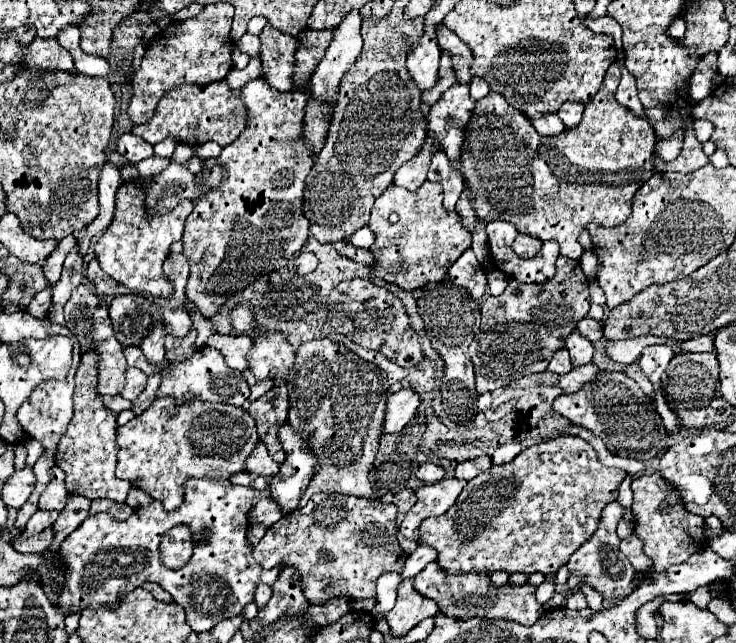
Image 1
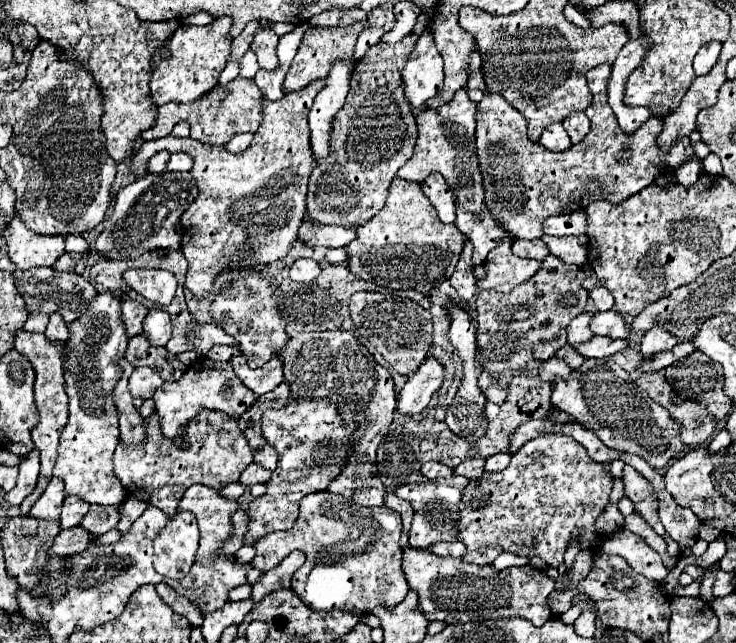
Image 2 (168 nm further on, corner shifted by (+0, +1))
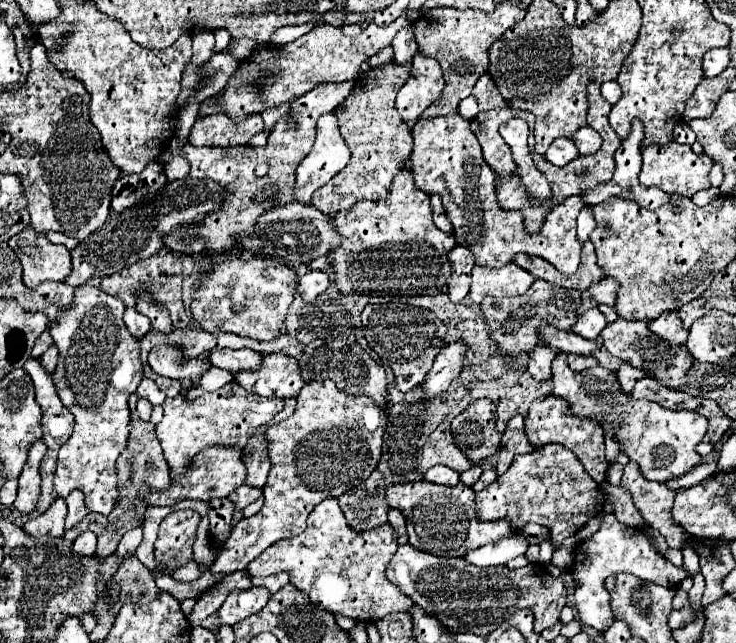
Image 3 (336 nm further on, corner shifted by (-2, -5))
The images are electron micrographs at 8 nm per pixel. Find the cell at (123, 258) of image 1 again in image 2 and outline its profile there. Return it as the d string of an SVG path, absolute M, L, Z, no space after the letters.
M128 269L124 281L148 301L158 305L168 305L174 299L176 277L170 271L160 269Z

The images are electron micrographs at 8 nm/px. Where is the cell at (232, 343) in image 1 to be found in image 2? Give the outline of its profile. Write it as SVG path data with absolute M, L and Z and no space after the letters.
M214 345L208 351L208 357L214 361L230 361L234 355L240 355L238 347L228 347L228 345Z

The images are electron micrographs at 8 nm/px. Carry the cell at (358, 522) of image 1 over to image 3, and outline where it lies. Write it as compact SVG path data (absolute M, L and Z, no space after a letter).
M326 499L314 507L314 511L308 515L308 527L302 535L294 539L282 539L274 545L270 545L264 553L260 553L254 561L250 561L248 571L252 577L266 577L274 575L280 571L290 571L292 575L292 585L306 593L312 601L314 607L330 611L334 615L344 615L362 623L374 623L384 619L390 613L396 611L408 611L414 603L410 597L402 595L396 585L392 585L386 577L386 567L390 559L394 557L398 549L398 537L394 539L394 527L390 523L384 523L380 527L374 527L370 531L354 531L348 523L346 517L342 515L342 509L336 499Z

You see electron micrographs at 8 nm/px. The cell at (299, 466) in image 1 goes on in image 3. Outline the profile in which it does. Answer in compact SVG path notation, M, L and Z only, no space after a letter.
M314 381L298 393L294 413L266 429L272 471L264 485L264 507L258 515L244 517L232 527L224 551L212 565L212 573L244 569L264 549L280 539L296 537L306 529L308 513L324 499L362 483L378 465L386 415L370 397L350 397L332 381Z

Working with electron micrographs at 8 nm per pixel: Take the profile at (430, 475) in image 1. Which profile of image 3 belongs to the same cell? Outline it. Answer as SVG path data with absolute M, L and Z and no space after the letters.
M436 465L436 467L428 469L424 477L426 477L426 481L430 481L430 483L436 483L436 485L450 485L450 487L460 481L460 475L458 475L454 469L444 467L444 465Z

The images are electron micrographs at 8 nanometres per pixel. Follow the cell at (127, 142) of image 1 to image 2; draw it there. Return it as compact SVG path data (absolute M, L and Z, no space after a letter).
M168 151L156 153L156 155L150 157L150 161L148 161L148 171L150 171L150 173L164 173L168 159L170 159L170 153L168 153Z

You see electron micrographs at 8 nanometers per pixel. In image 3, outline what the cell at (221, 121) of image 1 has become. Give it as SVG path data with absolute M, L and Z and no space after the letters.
M214 113L196 119L188 143L190 145L208 145L208 147L234 147L248 145L248 141L264 129L264 121L258 113L244 117L240 123L234 123L226 113Z

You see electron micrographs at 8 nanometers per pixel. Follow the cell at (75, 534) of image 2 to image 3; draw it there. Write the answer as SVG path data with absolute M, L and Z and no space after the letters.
M86 531L86 533L82 533L80 537L76 537L72 545L74 545L74 553L76 553L76 555L86 555L86 557L90 557L90 555L94 553L94 549L96 549L96 535L90 533L90 531Z

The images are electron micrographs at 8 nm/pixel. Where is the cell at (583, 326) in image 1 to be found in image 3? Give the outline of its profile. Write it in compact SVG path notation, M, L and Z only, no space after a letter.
M618 319L614 323L608 323L602 333L602 343L604 347L618 359L622 361L630 361L630 365L634 367L644 367L648 371L650 377L662 381L662 385L670 387L670 389L680 389L686 383L686 373L692 367L694 359L690 357L688 349L684 345L672 347L660 341L660 337L654 337L648 329L648 321L626 321L626 319Z

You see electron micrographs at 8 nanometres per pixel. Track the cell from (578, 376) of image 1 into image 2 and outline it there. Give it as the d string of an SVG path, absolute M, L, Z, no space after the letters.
M556 355L538 365L538 375L542 381L554 381L556 377L568 377L570 373L572 373L572 369L562 359L558 359Z

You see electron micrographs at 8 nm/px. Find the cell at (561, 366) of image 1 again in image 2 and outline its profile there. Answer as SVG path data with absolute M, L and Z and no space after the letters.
M566 343L556 355L558 355L560 359L564 359L572 369L578 369L578 367L582 365L582 361L584 361L584 357L582 357L572 345L568 345L568 343Z

